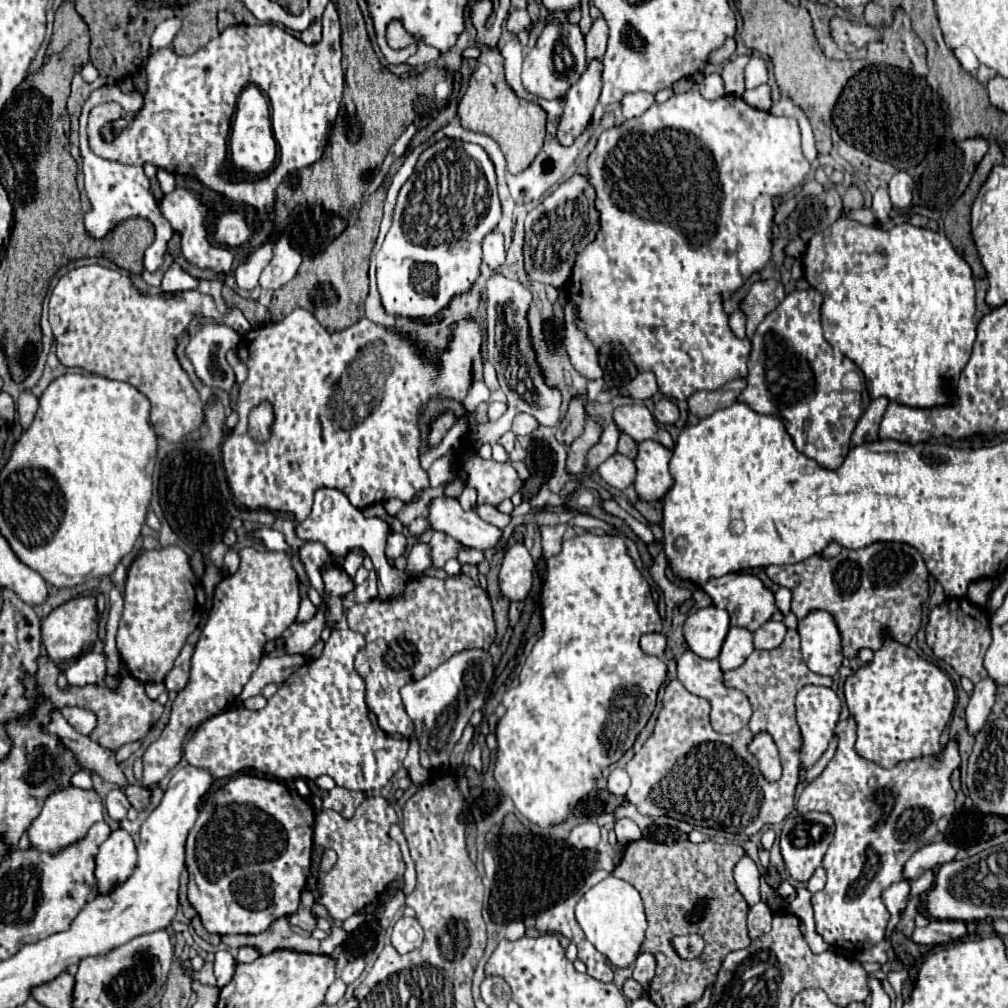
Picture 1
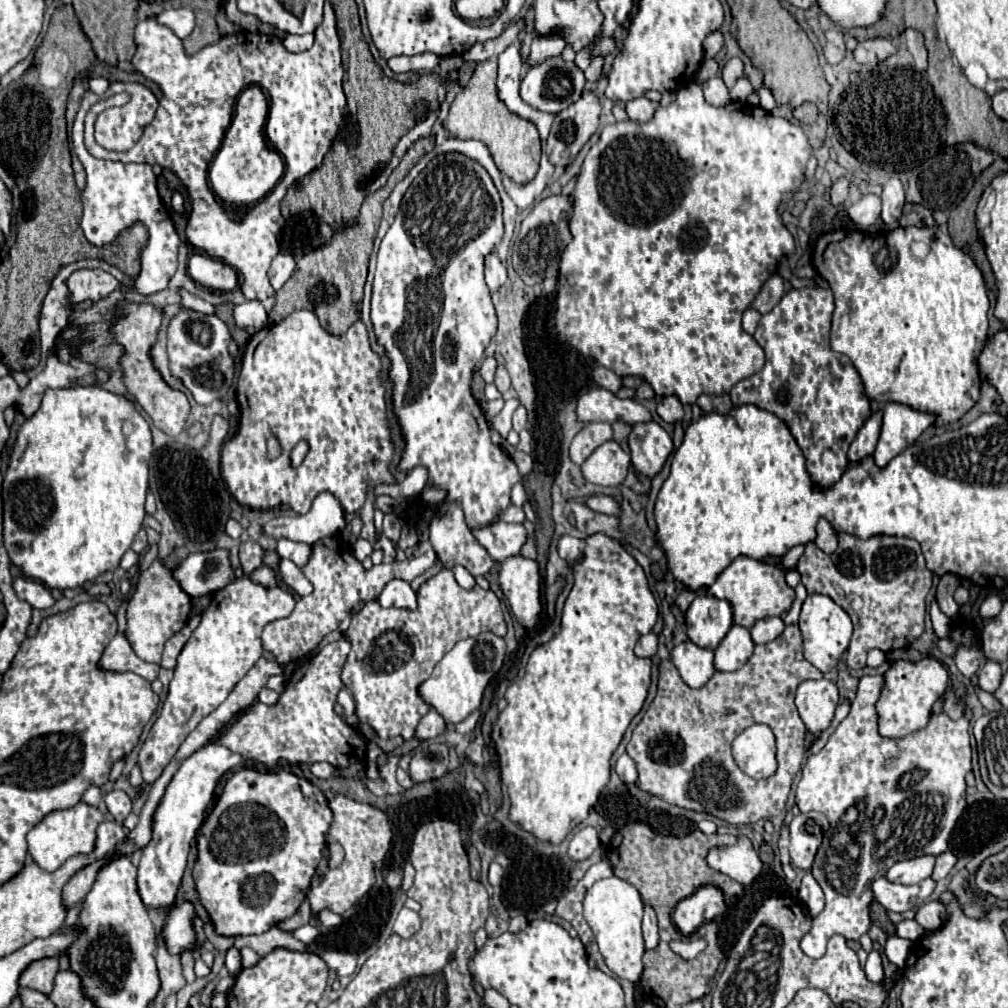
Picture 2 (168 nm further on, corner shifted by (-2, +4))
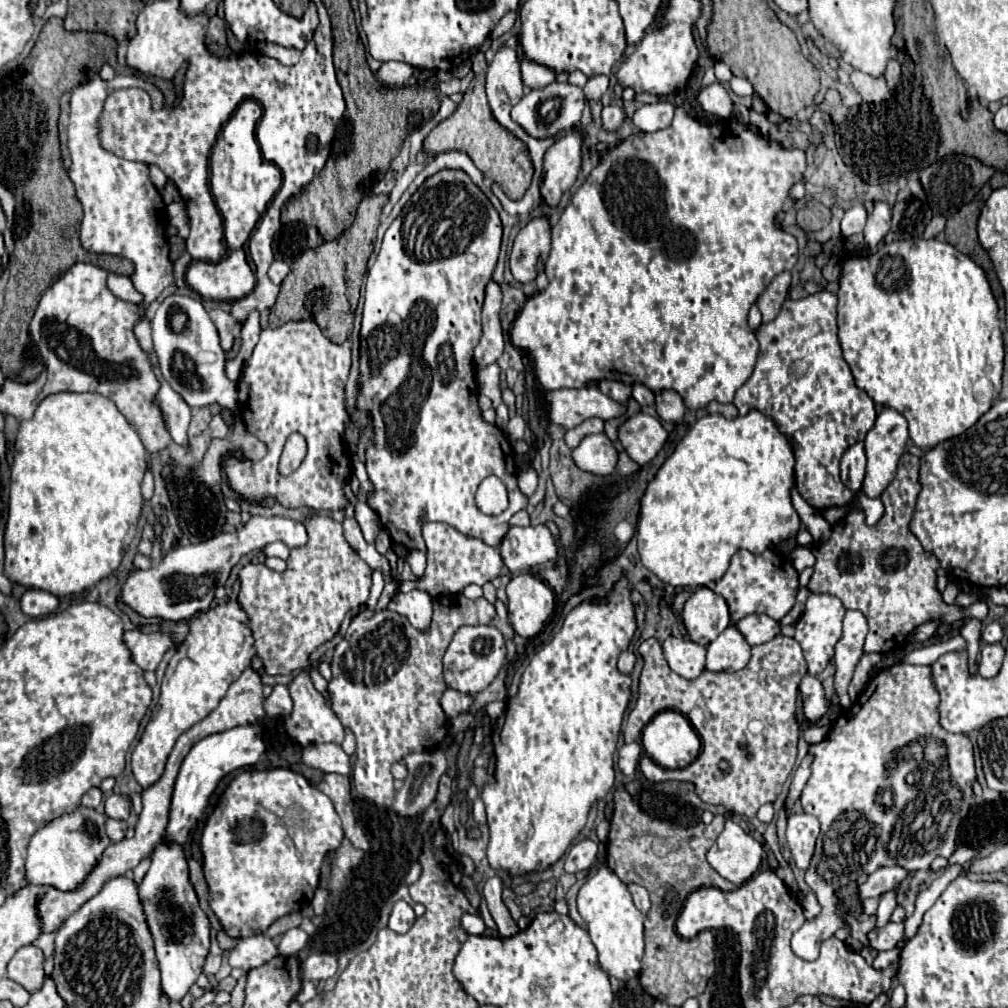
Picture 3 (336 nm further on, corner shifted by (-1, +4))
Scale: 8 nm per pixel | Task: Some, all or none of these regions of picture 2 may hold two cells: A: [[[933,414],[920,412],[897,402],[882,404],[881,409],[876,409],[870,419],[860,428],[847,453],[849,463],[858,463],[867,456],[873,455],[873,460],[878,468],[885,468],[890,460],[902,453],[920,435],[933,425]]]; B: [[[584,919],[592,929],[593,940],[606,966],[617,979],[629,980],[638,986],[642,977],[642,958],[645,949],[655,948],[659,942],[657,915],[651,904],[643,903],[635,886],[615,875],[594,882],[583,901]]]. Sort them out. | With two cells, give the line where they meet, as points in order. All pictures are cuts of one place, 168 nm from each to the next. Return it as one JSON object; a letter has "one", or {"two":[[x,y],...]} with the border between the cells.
{"A":{"two":[[881,408],[881,426],[875,448],[872,452],[873,454]]},"B":{"two":[[643,903],[641,930],[645,948]]}}

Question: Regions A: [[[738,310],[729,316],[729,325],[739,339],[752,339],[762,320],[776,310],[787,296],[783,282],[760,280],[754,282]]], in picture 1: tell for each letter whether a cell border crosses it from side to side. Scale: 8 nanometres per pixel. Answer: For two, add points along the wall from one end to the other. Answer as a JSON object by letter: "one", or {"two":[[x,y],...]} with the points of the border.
{"A":{"two":[[738,309],[743,313],[745,320],[744,330],[747,338]]}}

